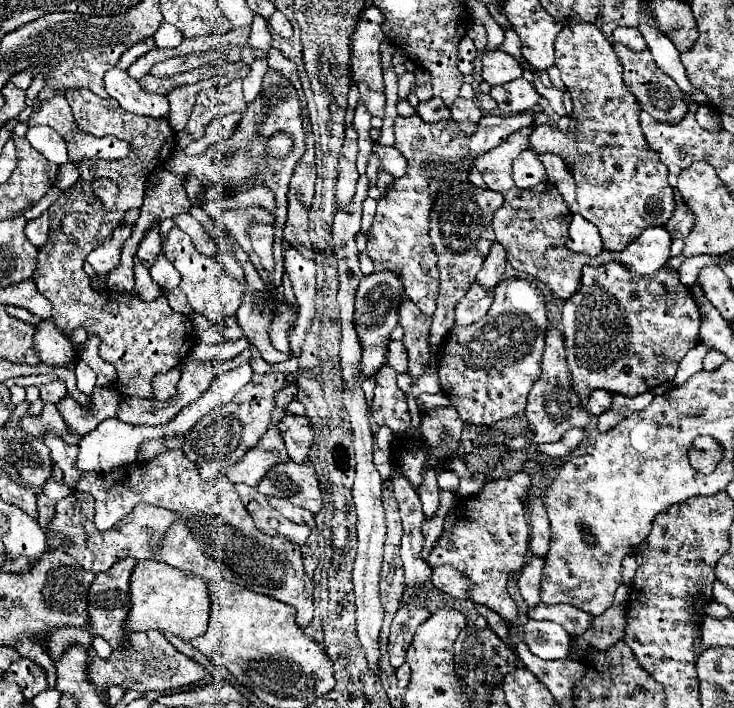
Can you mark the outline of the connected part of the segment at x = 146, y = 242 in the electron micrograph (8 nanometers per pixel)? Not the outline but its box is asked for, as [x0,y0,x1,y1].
[137,222,161,268]

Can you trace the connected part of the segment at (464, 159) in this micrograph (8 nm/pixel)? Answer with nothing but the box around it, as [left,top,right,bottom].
[365,112,535,316]

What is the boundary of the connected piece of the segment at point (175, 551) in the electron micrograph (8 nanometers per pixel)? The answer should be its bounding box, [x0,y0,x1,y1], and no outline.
[77,450,313,630]

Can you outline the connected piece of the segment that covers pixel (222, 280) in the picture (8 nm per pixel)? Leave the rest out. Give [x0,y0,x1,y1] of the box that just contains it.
[163,226,241,324]

